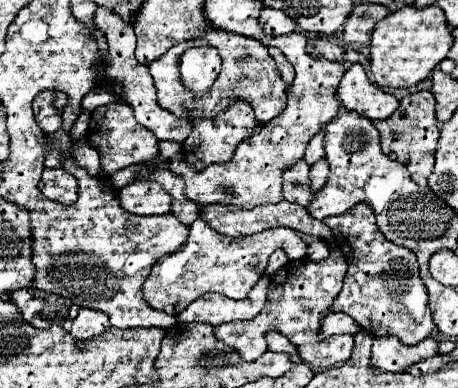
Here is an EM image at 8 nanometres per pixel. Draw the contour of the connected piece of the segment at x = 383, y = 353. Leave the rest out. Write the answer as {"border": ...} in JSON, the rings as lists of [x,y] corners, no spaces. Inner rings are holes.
{"border":[[[390,336],[374,338],[370,364],[386,372],[404,372],[414,362],[434,356],[436,350],[438,350],[438,342],[434,342],[432,338],[426,338],[416,346],[404,346],[398,338],[390,338]]]}

